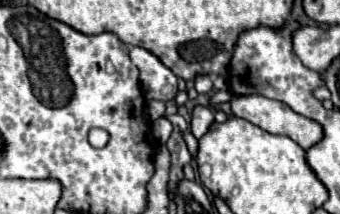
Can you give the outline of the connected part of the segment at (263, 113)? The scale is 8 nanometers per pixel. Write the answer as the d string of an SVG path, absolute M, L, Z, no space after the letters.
M242 95L234 97L230 107L234 117L246 119L268 133L286 135L294 139L302 149L308 149L322 139L322 127L316 121L294 113L280 101L266 99L262 95Z

